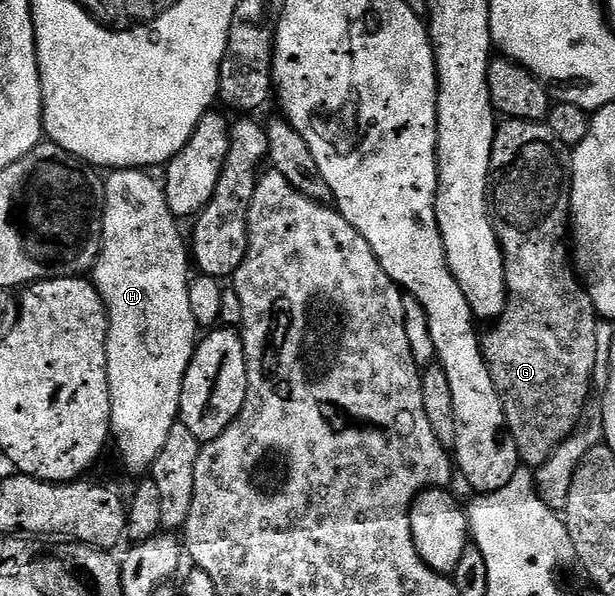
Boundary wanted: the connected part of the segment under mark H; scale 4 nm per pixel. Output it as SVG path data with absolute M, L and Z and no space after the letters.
M113 169L104 176L105 184L105 212L103 213L103 229L101 230L101 255L91 272L91 282L101 294L105 302L105 311L109 314L109 332L105 348L107 349L107 381L109 382L109 396L111 397L111 428L112 438L117 439L117 447L121 450L121 463L131 474L141 477L152 468L159 457L163 445L167 445L167 437L171 429L179 421L181 414L181 386L183 377L187 373L187 365L193 356L193 349L199 342L199 328L195 321L195 313L191 313L191 293L189 280L191 278L191 255L187 250L187 243L181 240L181 231L176 227L175 218L168 203L160 182L152 179L152 174L141 169Z

